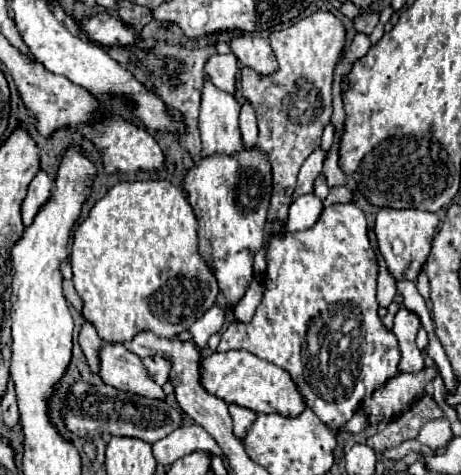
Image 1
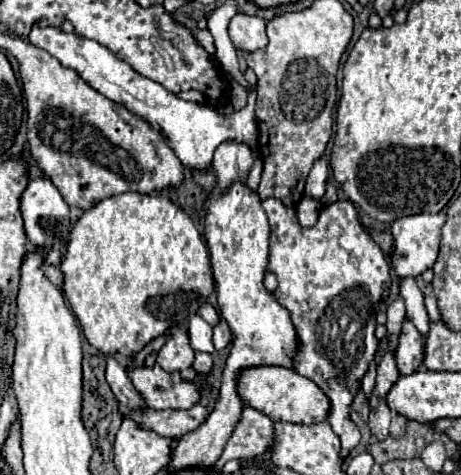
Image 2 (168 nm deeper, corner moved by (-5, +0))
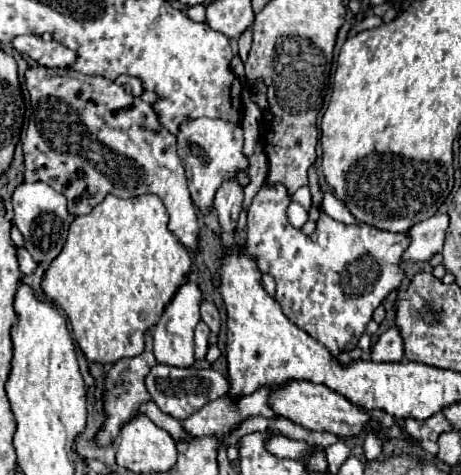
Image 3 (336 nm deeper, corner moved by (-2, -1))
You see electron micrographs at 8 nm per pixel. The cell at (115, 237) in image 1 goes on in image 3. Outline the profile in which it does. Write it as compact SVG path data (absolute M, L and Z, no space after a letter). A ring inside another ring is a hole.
M107 195L91 213L79 215L71 223L67 241L47 269L41 289L69 317L73 337L89 361L113 365L119 359L141 355L145 331L155 327L159 315L163 315L167 303L175 297L175 291L187 283L193 259L183 243L175 239L175 233L169 231L167 223L167 211L157 195L139 195L133 199Z

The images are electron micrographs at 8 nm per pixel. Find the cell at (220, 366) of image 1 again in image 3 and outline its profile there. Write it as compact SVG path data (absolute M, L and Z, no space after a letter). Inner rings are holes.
M289 379L289 381L275 385L271 389L271 409L275 411L275 415L285 417L285 419L289 419L305 429L329 431L329 433L335 433L339 437L357 435L371 419L367 415L367 411L355 407L351 401L347 401L343 395L331 391L329 387L315 385L311 381L297 381L297 379Z

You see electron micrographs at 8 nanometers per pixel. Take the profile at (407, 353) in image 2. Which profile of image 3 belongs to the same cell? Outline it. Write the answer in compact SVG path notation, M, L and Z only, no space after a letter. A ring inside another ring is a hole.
M397 327L387 329L371 349L371 359L375 363L401 363L403 355L403 337L399 335Z

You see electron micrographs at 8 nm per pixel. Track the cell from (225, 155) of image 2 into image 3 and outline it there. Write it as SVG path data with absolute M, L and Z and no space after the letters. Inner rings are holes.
M233 177L225 179L219 187L219 191L215 195L215 203L213 203L213 207L219 213L221 229L225 233L235 231L239 211L241 211L241 203L243 203L243 187L239 187L239 183Z

